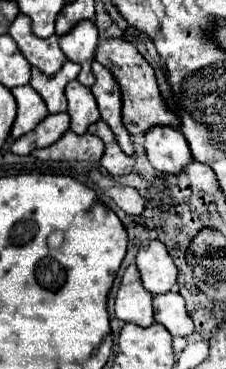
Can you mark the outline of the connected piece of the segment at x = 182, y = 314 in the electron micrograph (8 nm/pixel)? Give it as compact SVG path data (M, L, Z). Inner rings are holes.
M162 293L154 297L154 319L162 323L172 335L188 337L194 331L194 323L186 311L180 293Z

